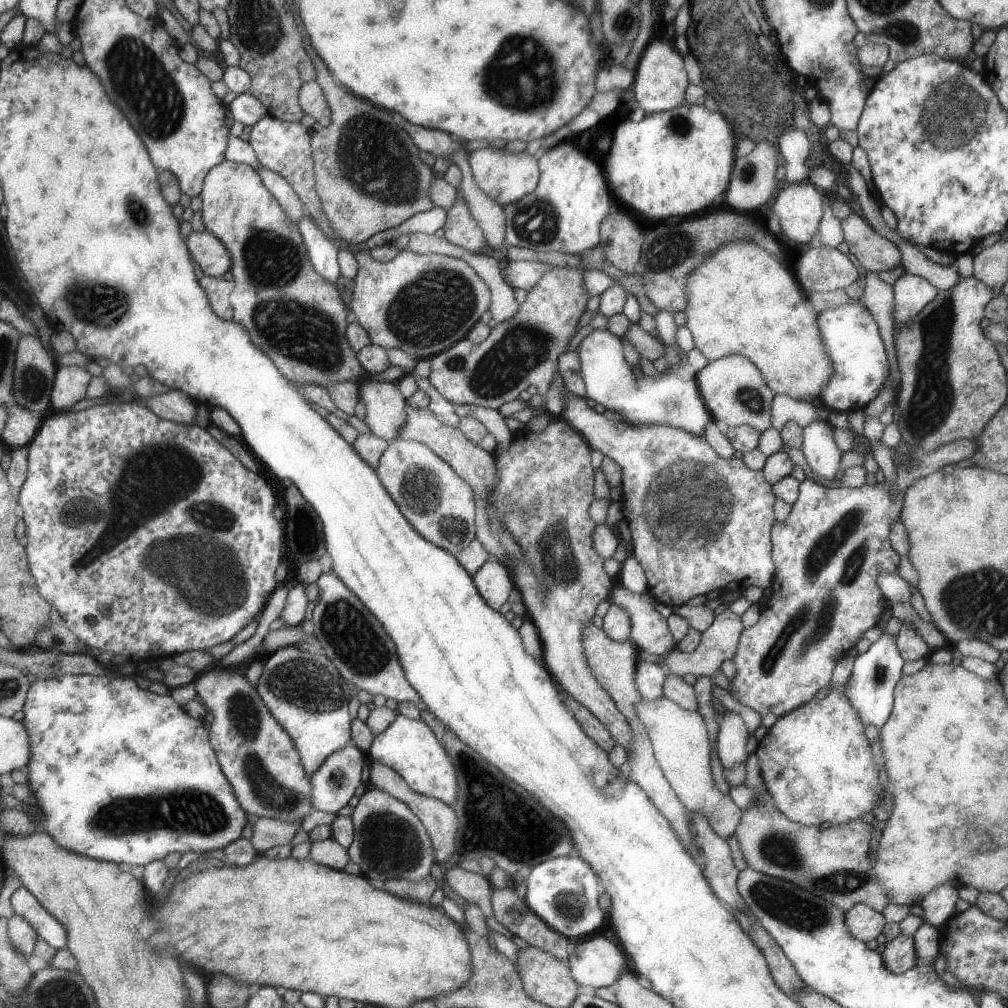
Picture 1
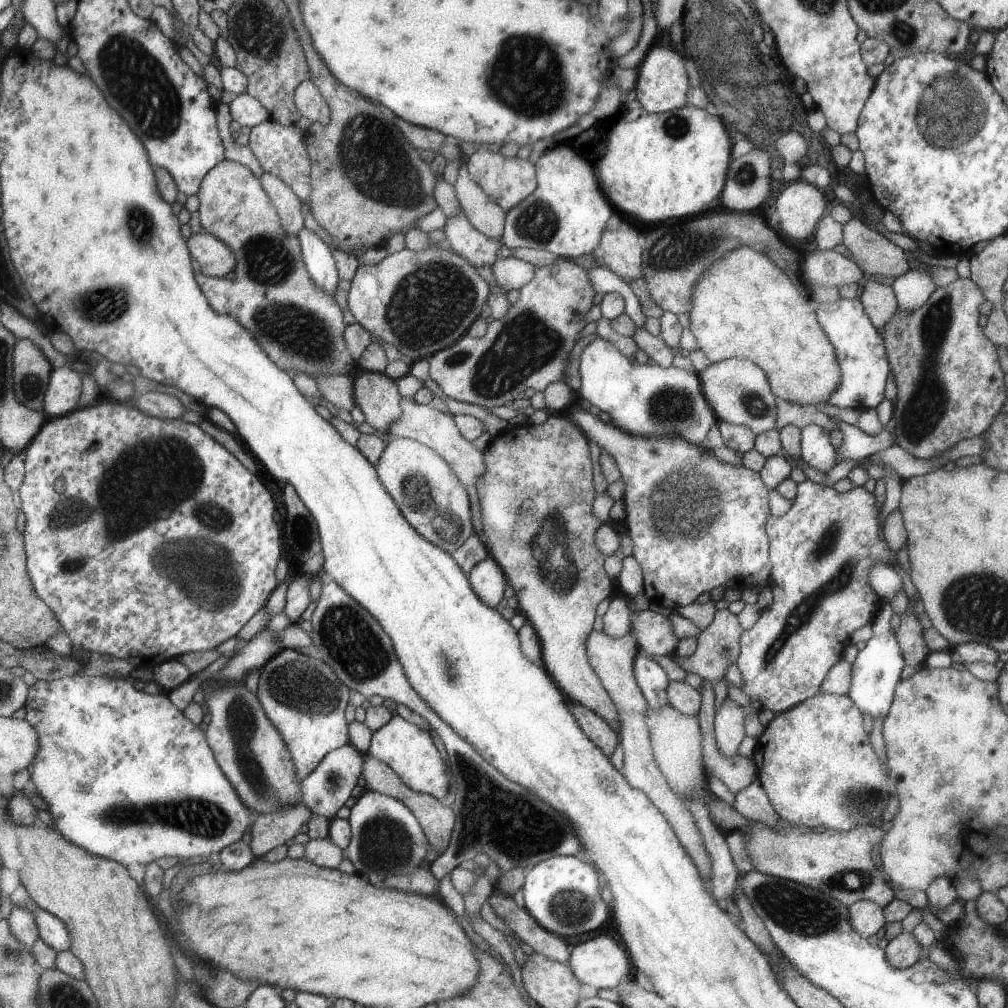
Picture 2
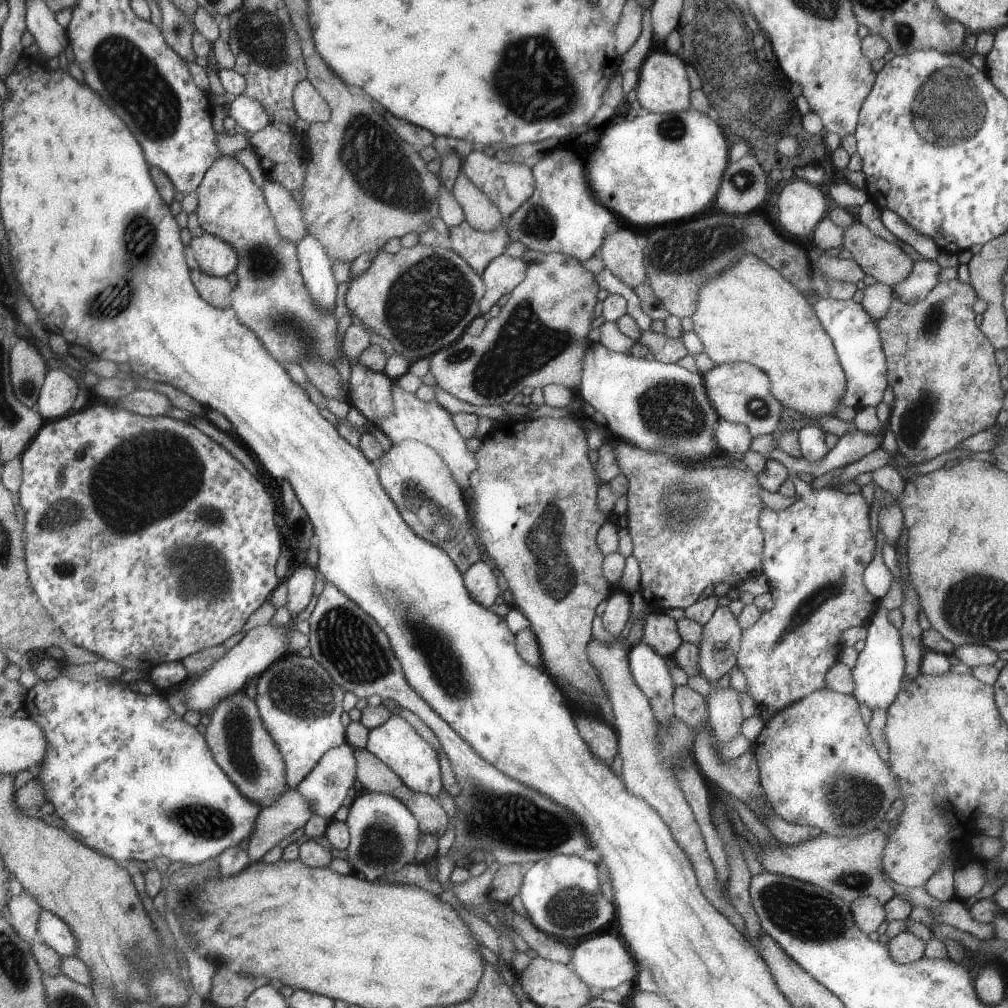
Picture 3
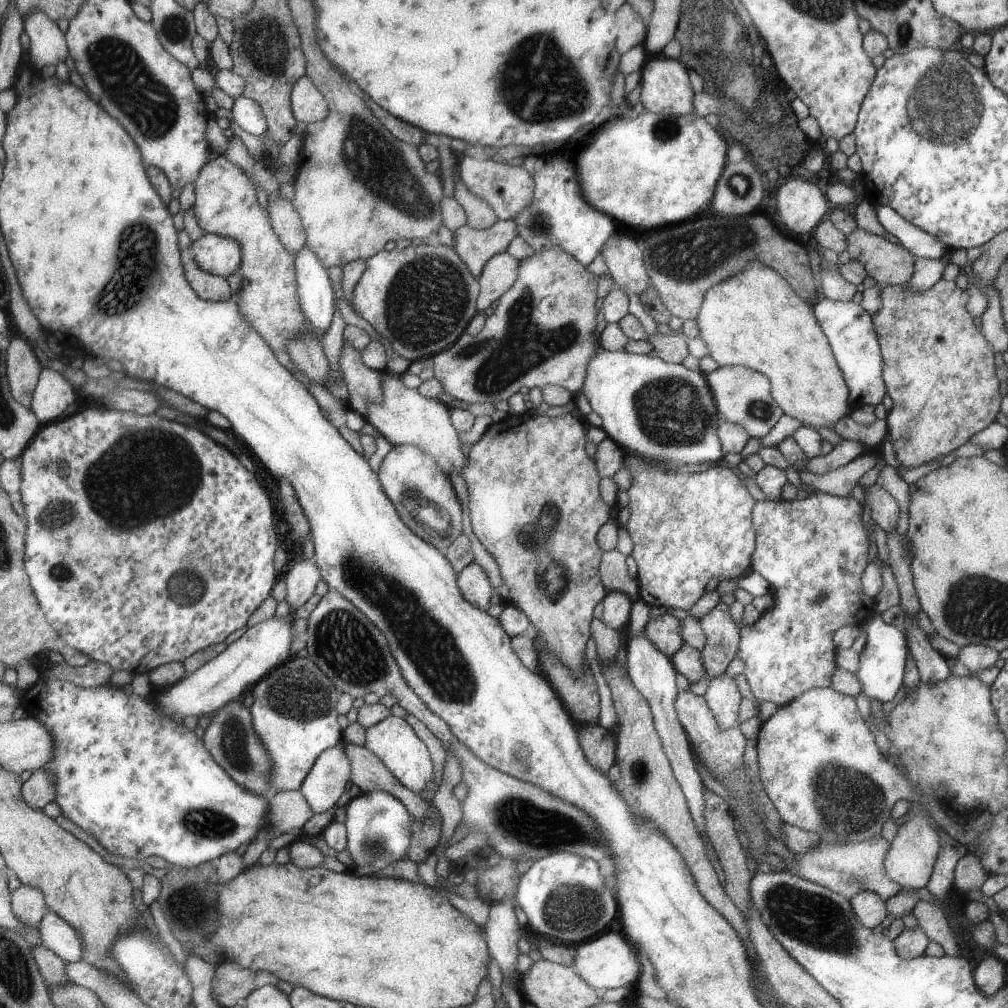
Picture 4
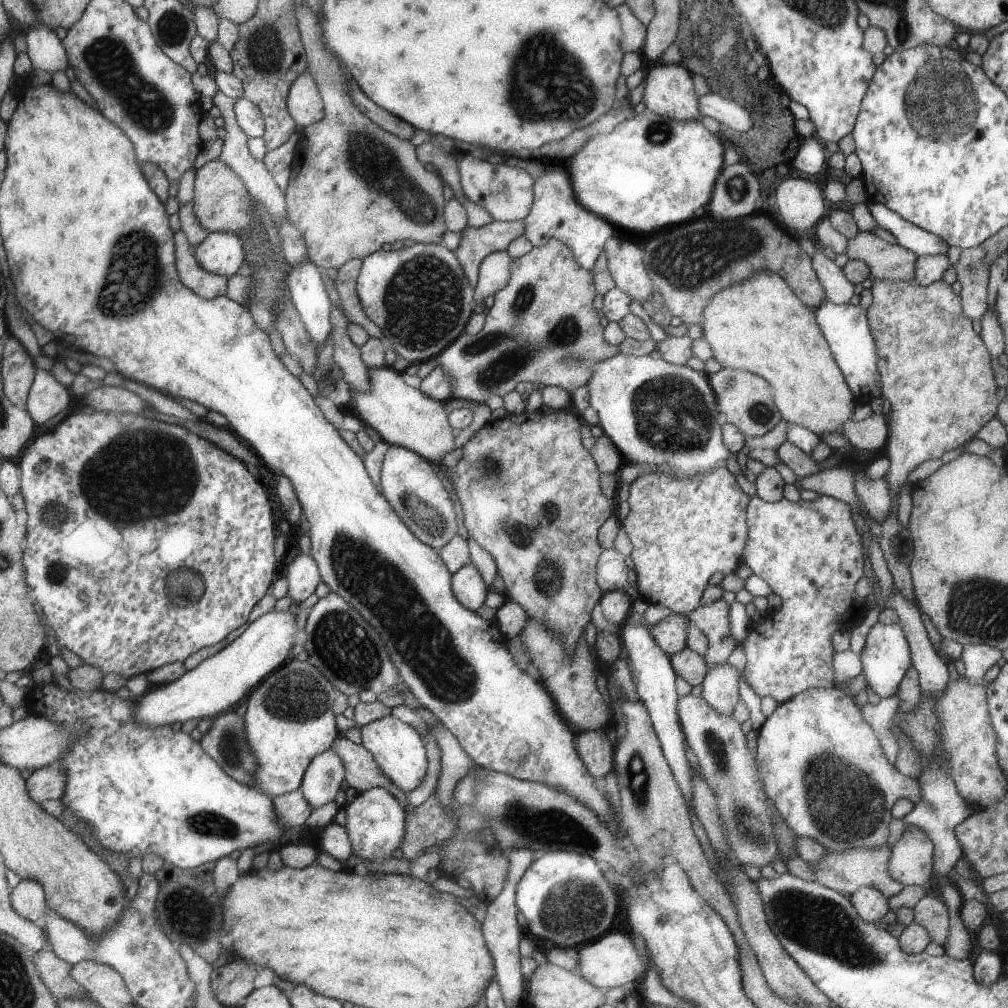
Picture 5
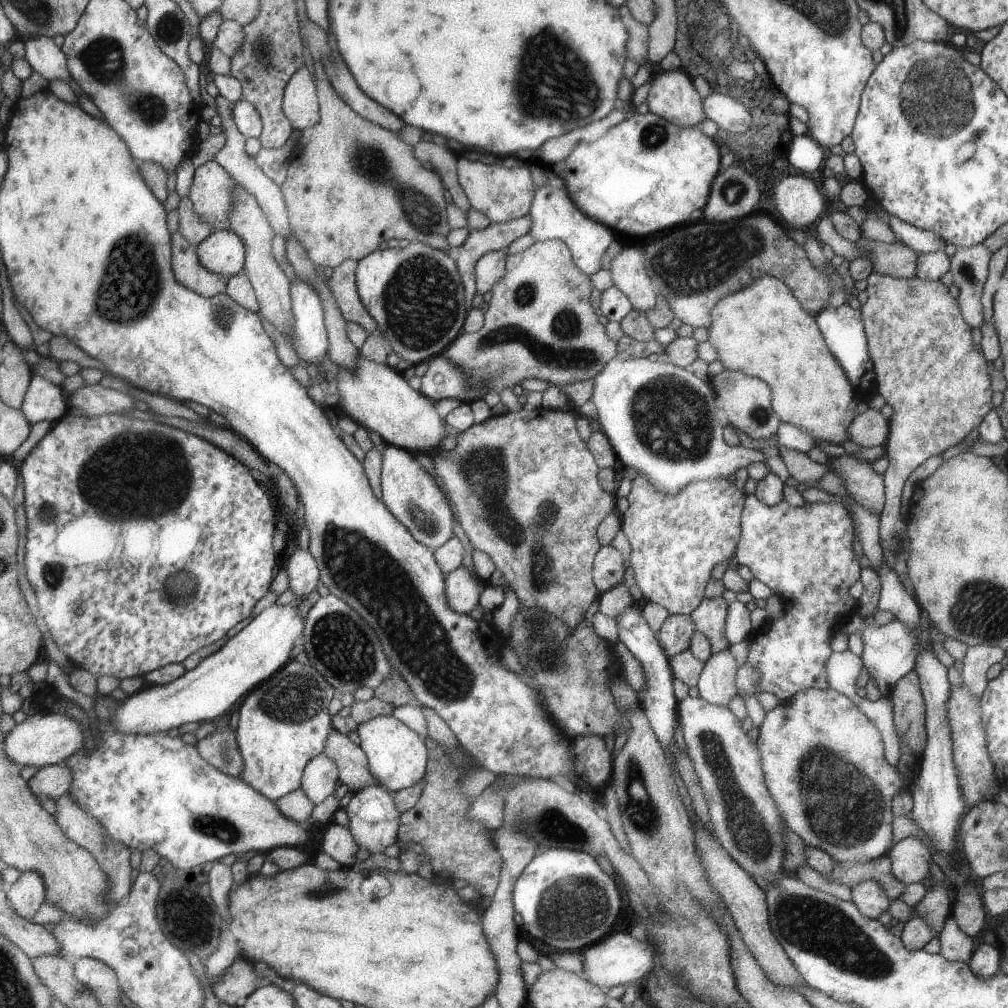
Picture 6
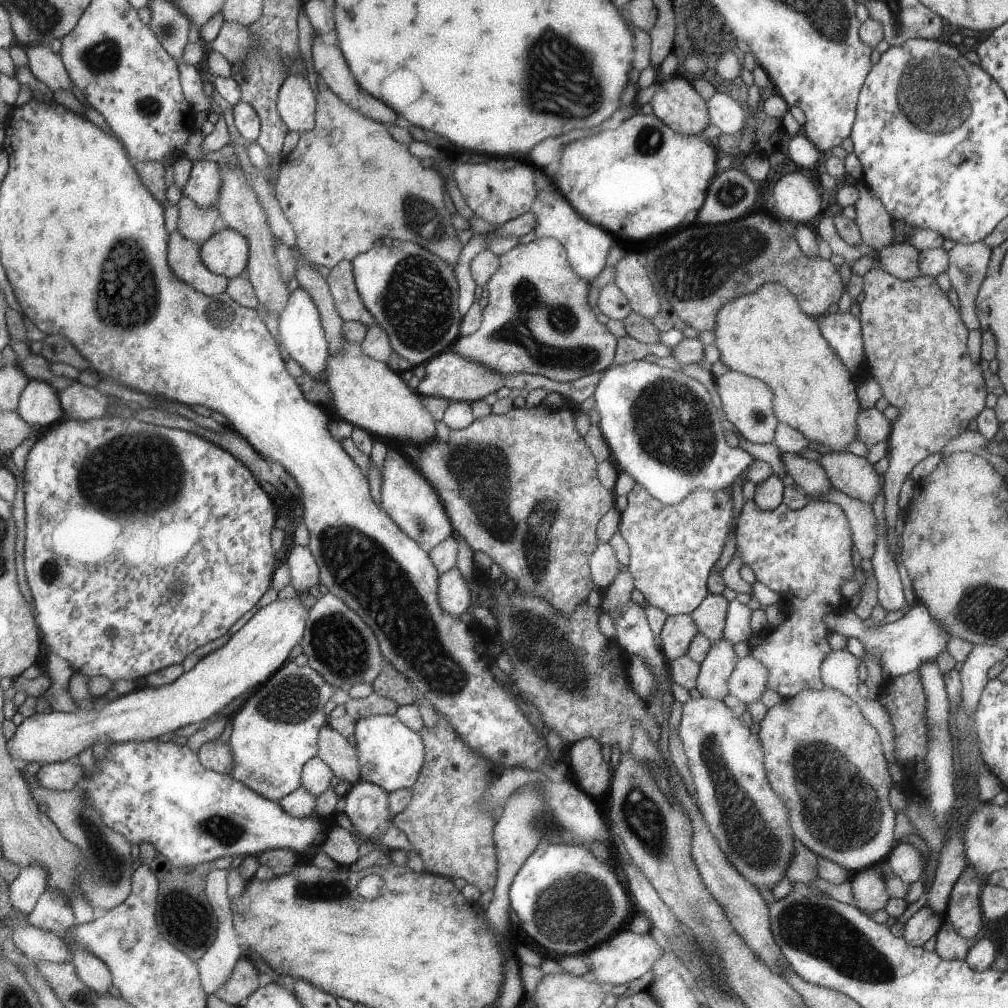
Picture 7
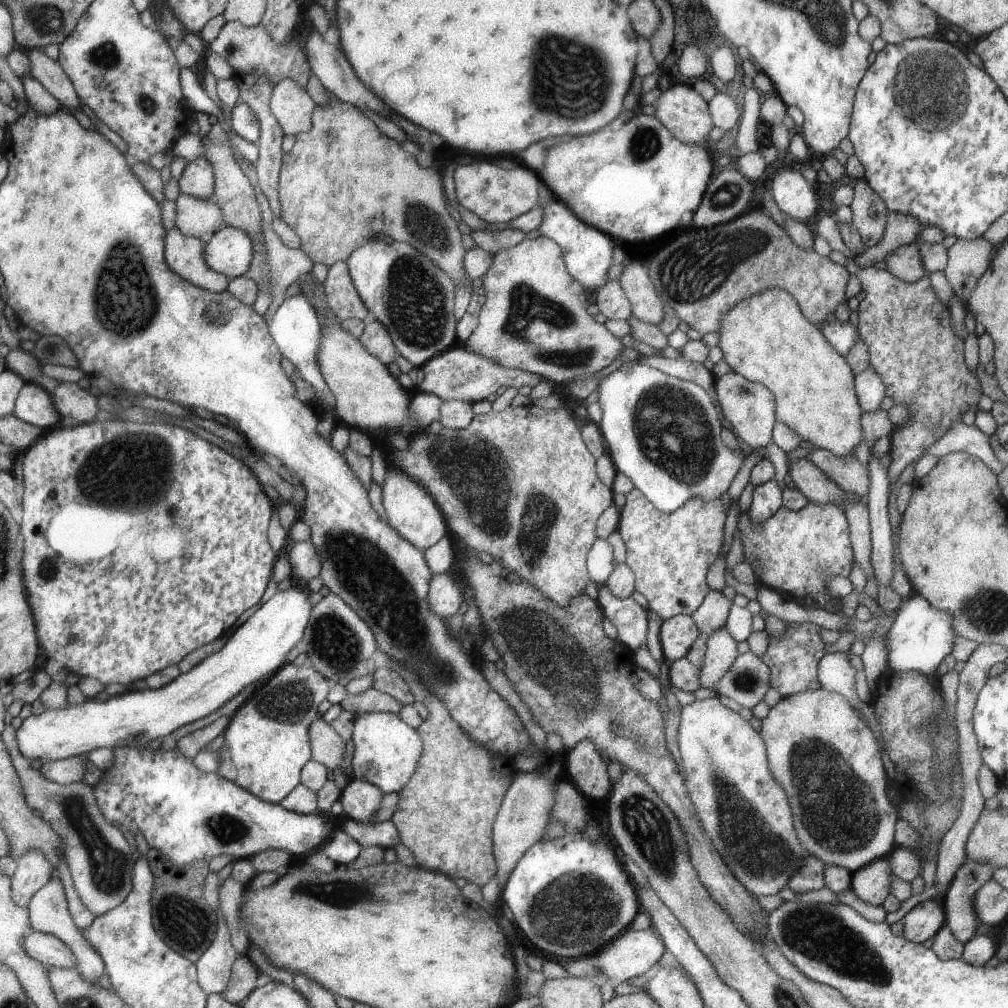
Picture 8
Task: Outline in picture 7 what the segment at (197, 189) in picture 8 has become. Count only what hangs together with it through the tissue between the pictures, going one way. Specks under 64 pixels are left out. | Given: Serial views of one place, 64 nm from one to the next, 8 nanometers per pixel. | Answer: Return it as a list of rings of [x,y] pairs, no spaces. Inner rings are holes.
[[[198,160],[192,164],[189,178],[182,187],[182,194],[202,208],[211,208],[218,200],[220,184],[222,178],[218,164],[215,161]]]

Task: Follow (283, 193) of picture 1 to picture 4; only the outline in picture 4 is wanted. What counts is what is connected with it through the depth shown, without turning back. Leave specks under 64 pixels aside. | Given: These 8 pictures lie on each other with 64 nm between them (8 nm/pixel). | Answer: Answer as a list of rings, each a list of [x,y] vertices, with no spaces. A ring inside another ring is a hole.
[[[274,191],[268,198],[267,211],[278,238],[290,252],[296,254],[306,244],[307,234],[292,201],[279,197],[279,192]]]

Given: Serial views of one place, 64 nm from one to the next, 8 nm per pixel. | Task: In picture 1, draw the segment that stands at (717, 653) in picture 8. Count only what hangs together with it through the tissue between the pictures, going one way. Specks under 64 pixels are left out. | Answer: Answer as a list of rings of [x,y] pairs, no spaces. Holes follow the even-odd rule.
[[[738,713],[719,716],[719,731],[717,732],[718,758],[724,769],[731,771],[740,765],[745,766],[750,756],[747,740],[750,732],[744,719]]]

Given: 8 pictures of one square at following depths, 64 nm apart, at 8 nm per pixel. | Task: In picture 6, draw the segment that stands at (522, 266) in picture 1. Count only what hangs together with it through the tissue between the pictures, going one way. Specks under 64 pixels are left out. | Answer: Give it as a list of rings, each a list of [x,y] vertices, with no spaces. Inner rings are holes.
[[[504,250],[490,251],[477,260],[475,266],[476,294],[486,294],[499,280],[504,278],[507,256]]]

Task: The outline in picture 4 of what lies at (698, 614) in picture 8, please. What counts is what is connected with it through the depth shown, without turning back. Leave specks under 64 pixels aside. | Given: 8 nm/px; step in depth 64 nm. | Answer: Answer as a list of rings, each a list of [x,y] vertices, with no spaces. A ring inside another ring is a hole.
[[[720,602],[698,618],[707,638],[701,657],[709,679],[724,674],[728,664],[737,656],[741,628],[732,618],[730,609],[730,606]]]

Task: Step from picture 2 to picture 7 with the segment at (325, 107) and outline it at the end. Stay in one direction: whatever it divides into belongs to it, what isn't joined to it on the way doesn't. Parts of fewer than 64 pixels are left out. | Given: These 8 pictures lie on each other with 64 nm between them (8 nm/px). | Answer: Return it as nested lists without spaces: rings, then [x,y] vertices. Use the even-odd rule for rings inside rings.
[[[302,74],[287,76],[278,96],[278,111],[284,124],[299,133],[312,130],[317,110],[318,96],[310,88],[307,77]]]

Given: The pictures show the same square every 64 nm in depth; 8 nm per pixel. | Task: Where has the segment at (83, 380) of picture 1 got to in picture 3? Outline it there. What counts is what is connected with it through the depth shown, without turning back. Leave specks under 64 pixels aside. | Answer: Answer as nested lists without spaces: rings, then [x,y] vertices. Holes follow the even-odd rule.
[[[53,366],[36,408],[48,422],[64,418],[73,412],[80,390],[80,384],[72,374]]]

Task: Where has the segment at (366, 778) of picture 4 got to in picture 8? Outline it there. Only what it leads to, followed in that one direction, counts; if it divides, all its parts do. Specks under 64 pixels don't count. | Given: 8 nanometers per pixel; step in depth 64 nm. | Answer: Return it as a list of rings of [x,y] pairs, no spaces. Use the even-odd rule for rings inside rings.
[[[317,719],[311,725],[310,738],[311,759],[320,762],[330,771],[342,768],[346,746],[331,724],[326,724],[324,720]]]

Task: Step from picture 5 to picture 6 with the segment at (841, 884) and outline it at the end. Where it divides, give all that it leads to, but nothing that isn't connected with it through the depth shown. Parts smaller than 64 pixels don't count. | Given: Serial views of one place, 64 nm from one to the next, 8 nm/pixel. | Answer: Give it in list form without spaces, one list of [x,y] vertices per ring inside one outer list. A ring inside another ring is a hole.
[[[889,858],[881,860],[870,860],[864,864],[838,864],[830,874],[821,874],[822,877],[838,884],[846,884],[852,889],[856,884],[864,883],[864,880],[876,880],[882,890],[886,892],[888,899],[899,899],[907,890],[907,885],[903,884],[895,874],[890,871],[891,864]]]

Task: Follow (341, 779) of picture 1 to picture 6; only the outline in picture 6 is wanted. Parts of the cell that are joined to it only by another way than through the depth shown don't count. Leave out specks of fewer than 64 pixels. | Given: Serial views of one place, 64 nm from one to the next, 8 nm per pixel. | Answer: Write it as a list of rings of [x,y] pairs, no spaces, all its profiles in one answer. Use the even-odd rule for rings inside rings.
[[[321,753],[307,765],[306,771],[303,773],[301,790],[316,805],[339,789],[340,784],[337,782],[336,764],[332,762],[332,758]]]

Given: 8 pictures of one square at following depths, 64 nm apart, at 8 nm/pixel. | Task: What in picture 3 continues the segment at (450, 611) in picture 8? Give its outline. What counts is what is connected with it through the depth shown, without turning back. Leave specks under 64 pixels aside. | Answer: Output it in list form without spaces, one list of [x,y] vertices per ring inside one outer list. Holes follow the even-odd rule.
[[[484,559],[470,566],[463,573],[463,579],[471,596],[486,608],[490,608],[494,604],[494,600],[501,594],[498,578],[490,567],[490,563],[485,563]]]

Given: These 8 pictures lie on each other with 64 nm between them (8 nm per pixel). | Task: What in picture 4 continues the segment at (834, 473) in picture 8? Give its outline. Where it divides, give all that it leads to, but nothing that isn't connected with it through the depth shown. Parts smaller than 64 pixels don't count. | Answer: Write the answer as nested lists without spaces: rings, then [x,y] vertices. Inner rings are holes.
[[[877,482],[863,488],[868,490],[873,520],[887,533],[894,531],[897,528],[900,514],[899,502]]]

